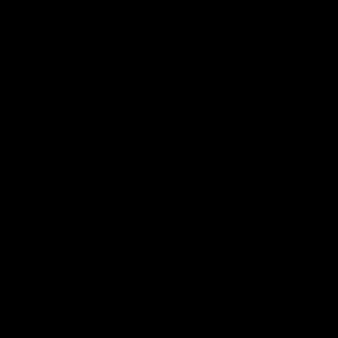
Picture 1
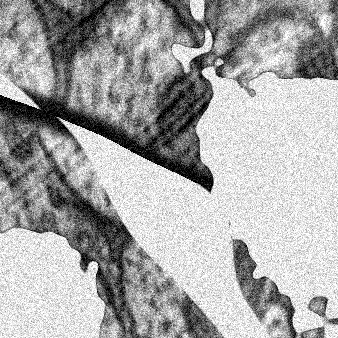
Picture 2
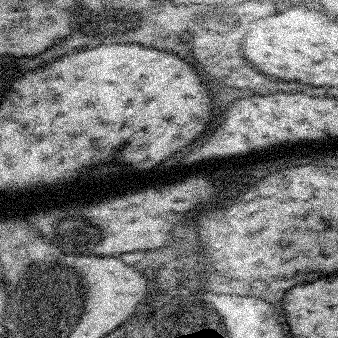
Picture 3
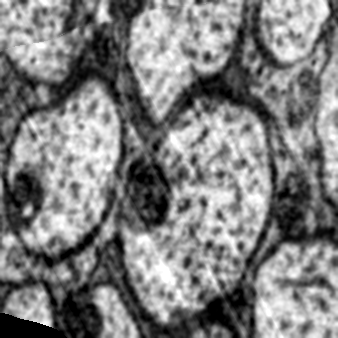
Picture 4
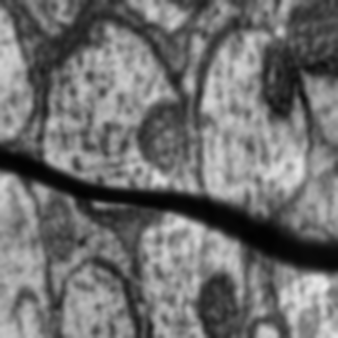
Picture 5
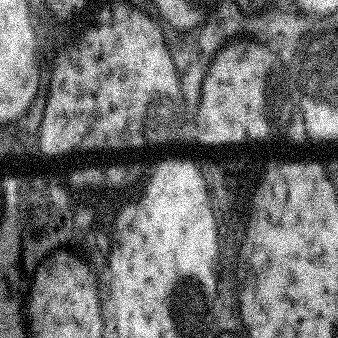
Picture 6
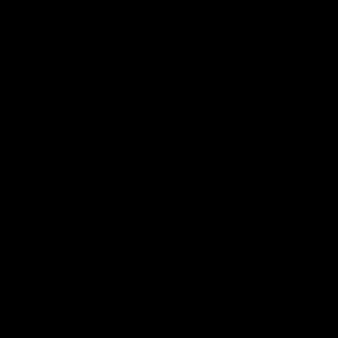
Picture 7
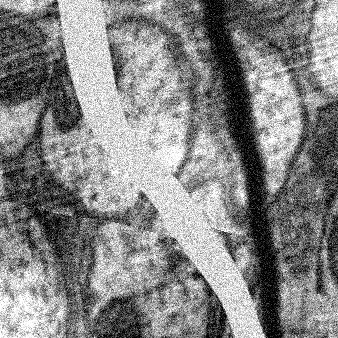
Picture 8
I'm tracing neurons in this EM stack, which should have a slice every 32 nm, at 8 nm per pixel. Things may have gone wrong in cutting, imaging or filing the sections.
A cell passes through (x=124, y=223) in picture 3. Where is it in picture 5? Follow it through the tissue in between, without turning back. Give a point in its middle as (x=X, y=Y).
(x=255, y=137)

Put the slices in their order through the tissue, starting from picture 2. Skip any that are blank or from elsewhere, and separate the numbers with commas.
2, 3, 4, 5, 6, 8

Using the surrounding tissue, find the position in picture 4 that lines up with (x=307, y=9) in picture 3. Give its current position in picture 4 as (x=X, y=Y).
(x=329, y=3)

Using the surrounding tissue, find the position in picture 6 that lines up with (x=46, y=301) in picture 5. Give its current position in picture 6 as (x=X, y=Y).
(x=16, y=281)

